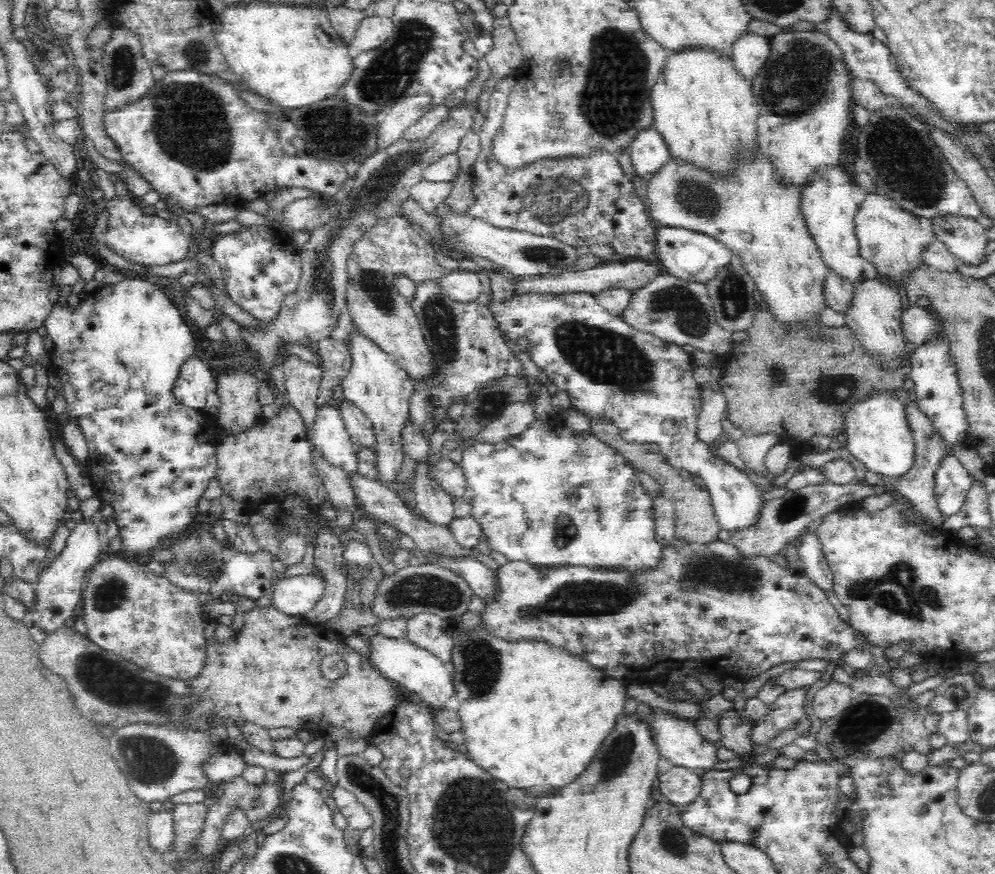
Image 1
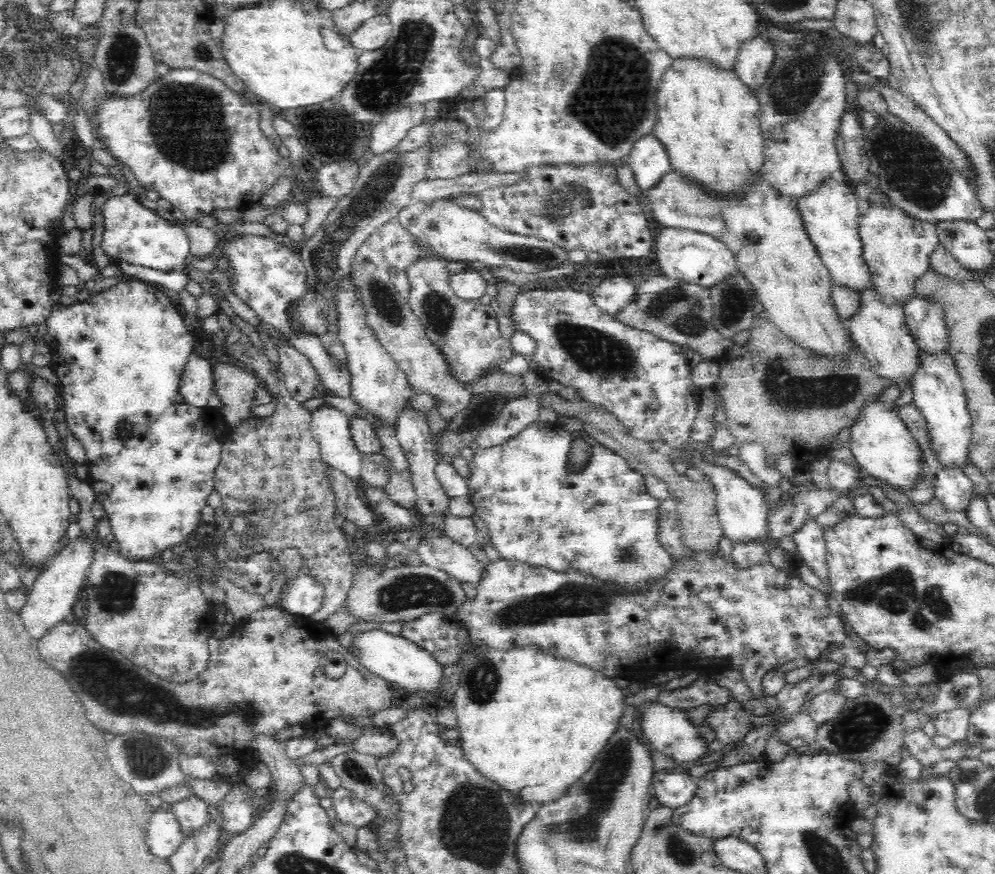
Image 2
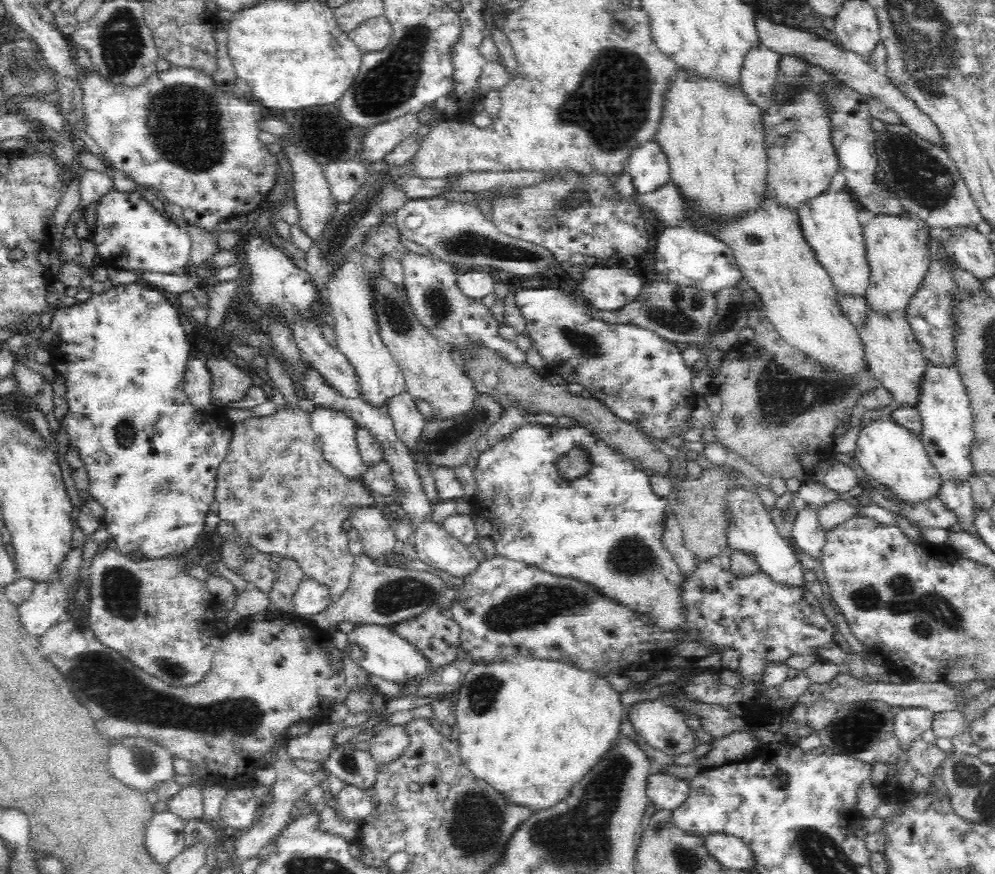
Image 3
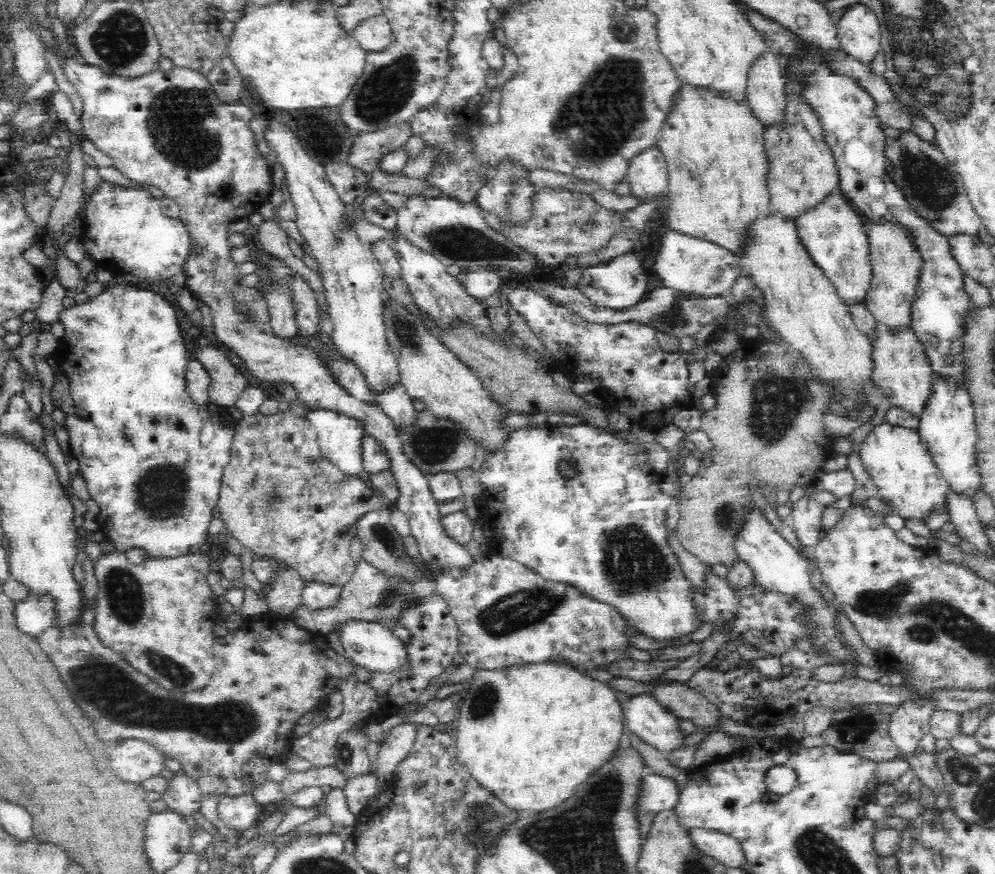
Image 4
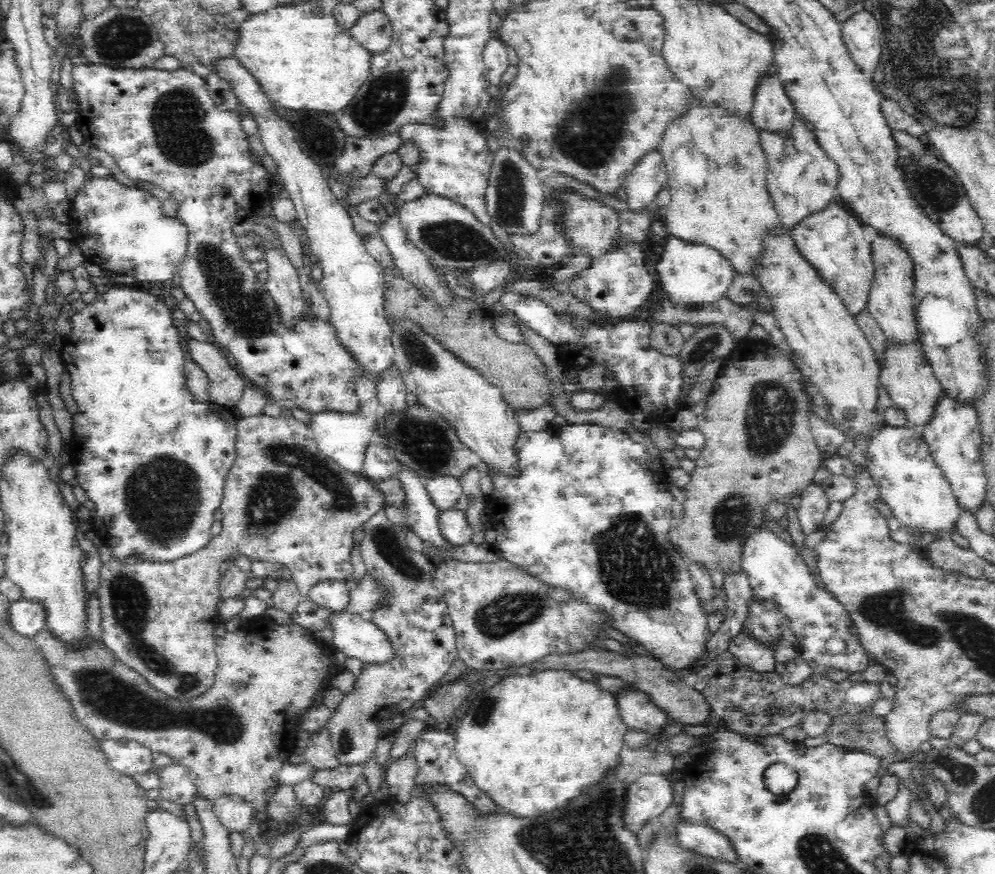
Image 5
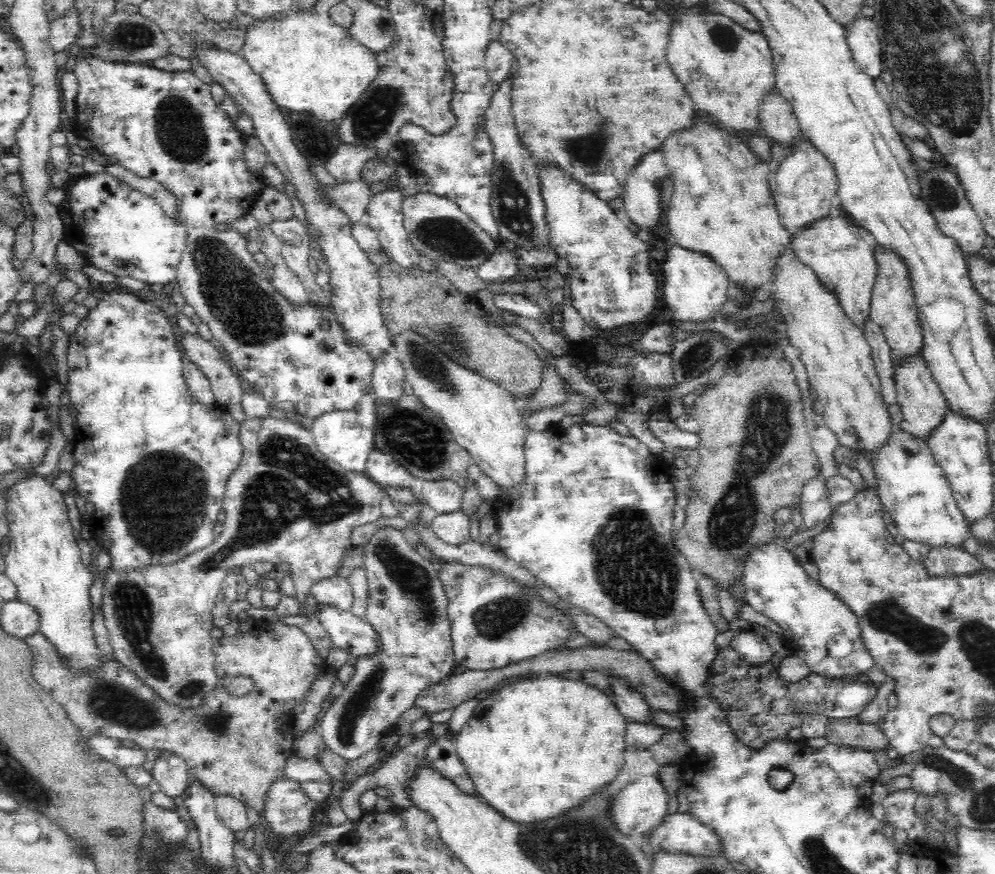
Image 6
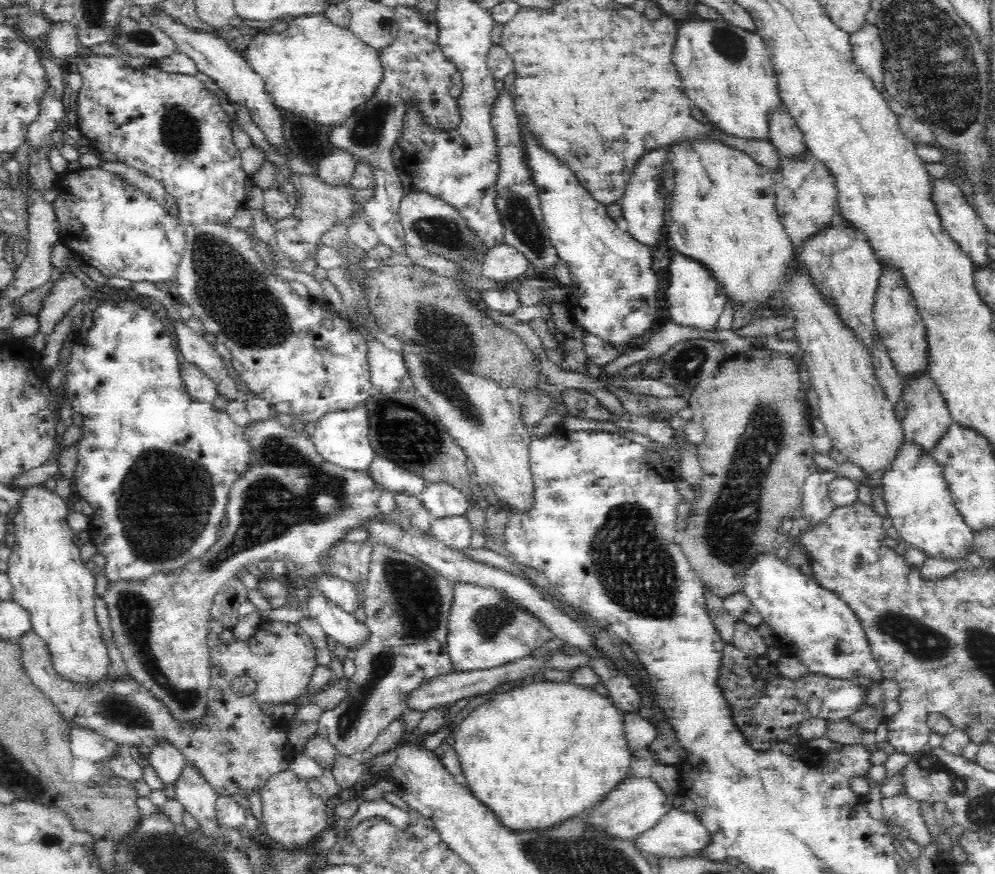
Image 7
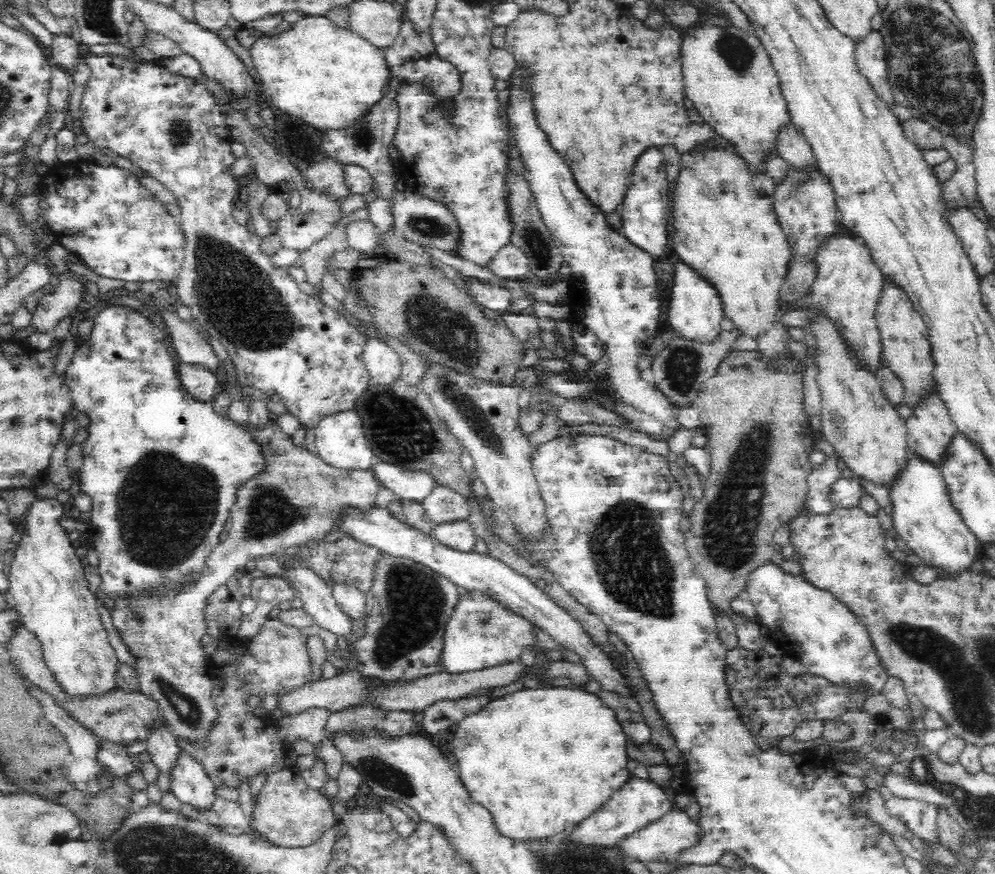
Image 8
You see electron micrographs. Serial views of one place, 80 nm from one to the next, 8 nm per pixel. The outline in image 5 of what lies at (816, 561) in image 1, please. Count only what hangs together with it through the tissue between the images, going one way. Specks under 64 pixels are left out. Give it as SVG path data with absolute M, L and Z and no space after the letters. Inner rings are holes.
M819 479L807 486L800 497L800 506L796 512L798 522L800 522L800 532L805 537L821 529L824 515L829 510L829 500L820 485Z

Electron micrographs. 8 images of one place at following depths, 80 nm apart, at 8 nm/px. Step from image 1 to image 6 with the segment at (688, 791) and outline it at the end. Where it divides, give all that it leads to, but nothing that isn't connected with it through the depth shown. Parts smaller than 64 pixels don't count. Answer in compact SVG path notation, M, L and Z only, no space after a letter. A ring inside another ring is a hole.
M657 775L641 776L636 782L624 786L618 793L614 793L612 802L612 821L616 827L630 838L639 840L645 832L659 824L666 816L668 792Z

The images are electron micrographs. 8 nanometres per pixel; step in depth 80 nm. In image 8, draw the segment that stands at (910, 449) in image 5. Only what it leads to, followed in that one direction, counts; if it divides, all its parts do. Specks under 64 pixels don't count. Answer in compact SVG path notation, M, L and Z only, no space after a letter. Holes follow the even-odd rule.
M908 451L904 470L894 475L887 484L890 487L890 504L892 504L892 520L896 533L906 541L913 553L918 555L922 564L932 565L942 569L942 577L958 575L964 569L970 568L974 560L978 560L979 541L964 525L960 513L952 504L948 494L947 484L937 464L922 459L912 451Z

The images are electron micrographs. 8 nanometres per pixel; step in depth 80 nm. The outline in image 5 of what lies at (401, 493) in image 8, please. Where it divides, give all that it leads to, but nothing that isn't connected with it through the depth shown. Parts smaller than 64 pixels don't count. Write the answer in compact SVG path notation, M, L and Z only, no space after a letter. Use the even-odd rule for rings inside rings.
M373 439L365 446L363 476L375 482L392 476L396 477L398 470L400 470L400 464L386 448L386 445Z

